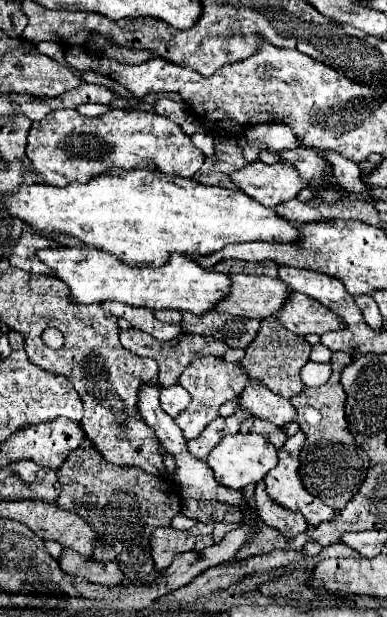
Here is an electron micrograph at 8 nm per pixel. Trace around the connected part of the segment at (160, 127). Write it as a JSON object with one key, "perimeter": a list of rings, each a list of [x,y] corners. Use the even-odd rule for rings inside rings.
{"perimeter":[[[56,110],[50,112],[44,120],[34,122],[28,132],[28,146],[26,156],[32,160],[34,170],[38,176],[50,184],[50,186],[62,186],[62,182],[87,183],[99,175],[93,168],[148,168],[148,170],[160,170],[164,174],[174,174],[182,178],[192,178],[200,166],[204,164],[204,154],[190,142],[190,138],[180,130],[178,124],[170,122],[168,118],[154,114],[154,112],[124,112],[124,110],[112,110],[108,114],[86,118],[80,116],[76,110]]]}

